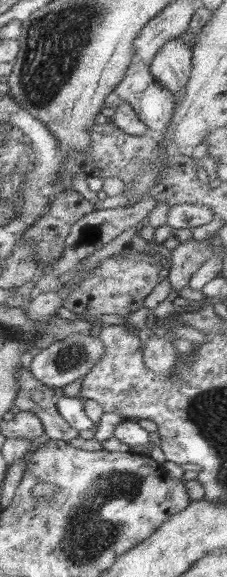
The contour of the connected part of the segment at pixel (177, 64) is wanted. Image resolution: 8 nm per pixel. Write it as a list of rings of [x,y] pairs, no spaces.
[[[179,36],[155,54],[149,64],[149,71],[164,88],[167,88],[176,100],[180,100],[189,83],[192,68],[192,48]]]

